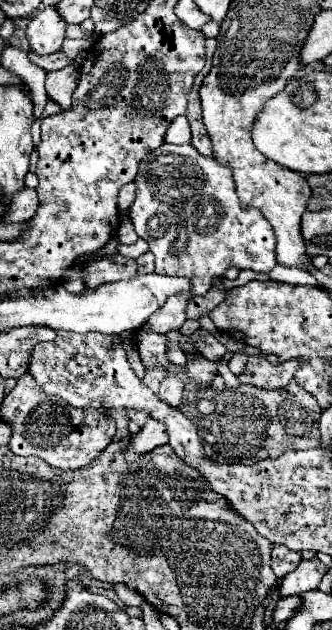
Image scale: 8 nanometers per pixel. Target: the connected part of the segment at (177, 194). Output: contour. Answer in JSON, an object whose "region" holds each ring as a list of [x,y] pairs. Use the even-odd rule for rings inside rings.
{"region":[[[162,143],[162,147],[158,147],[158,151],[152,151],[150,155],[146,155],[146,159],[142,159],[140,171],[138,171],[134,183],[136,183],[136,201],[130,207],[130,219],[134,223],[134,229],[136,229],[138,237],[142,237],[144,241],[148,241],[150,251],[156,257],[156,271],[158,273],[162,273],[162,275],[186,275],[186,277],[194,277],[194,291],[190,293],[190,297],[204,295],[210,289],[212,277],[224,275],[224,271],[230,265],[236,265],[238,269],[252,269],[252,271],[258,271],[258,273],[268,273],[276,265],[276,253],[274,253],[276,239],[274,239],[274,231],[272,231],[270,223],[264,219],[264,215],[258,209],[254,209],[254,207],[248,207],[248,209],[240,207],[230,167],[220,165],[214,157],[202,157],[190,143],[188,145],[168,145],[168,143]]]}

